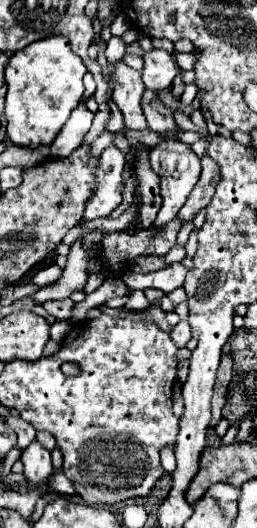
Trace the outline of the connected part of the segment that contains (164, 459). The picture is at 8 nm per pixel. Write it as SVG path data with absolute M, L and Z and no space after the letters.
M169 444L161 450L161 464L165 472L172 473L175 470L175 464L177 464L177 458L175 458L175 444Z

